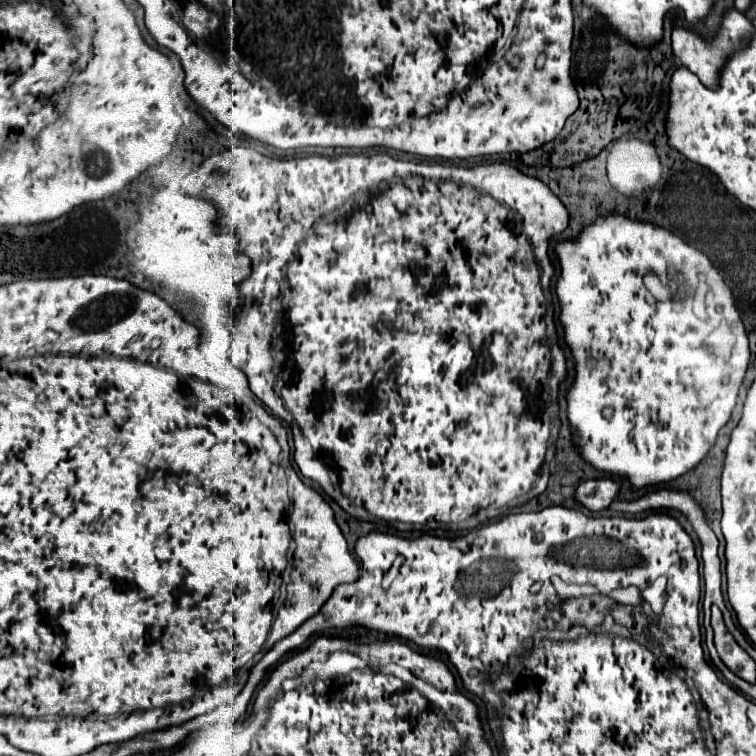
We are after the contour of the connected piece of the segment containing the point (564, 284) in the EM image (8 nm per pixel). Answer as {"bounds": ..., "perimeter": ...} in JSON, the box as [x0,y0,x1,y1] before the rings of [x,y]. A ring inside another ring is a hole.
{"bounds":[556,213,750,489],"perimeter":[[[618,213],[596,217],[592,225],[584,227],[584,231],[580,233],[576,243],[574,241],[558,243],[556,255],[560,259],[560,275],[556,281],[556,293],[558,293],[560,305],[562,305],[562,323],[564,323],[566,339],[572,345],[576,361],[578,361],[576,381],[574,381],[574,387],[568,391],[568,419],[578,431],[576,445],[578,445],[582,457],[590,465],[594,465],[598,471],[628,477],[636,489],[644,487],[644,485],[670,481],[670,479],[684,475],[688,469],[692,469],[692,467],[696,467],[696,463],[700,463],[700,457],[704,457],[710,451],[712,443],[716,441],[718,431],[724,427],[724,423],[728,423],[732,407],[736,405],[736,399],[738,399],[738,389],[744,379],[748,359],[750,359],[746,329],[744,329],[740,313],[734,305],[734,297],[732,297],[730,287],[724,283],[724,279],[720,277],[718,269],[710,263],[710,259],[704,253],[696,251],[696,247],[684,243],[682,239],[676,239],[670,231],[664,231],[662,227],[632,221],[632,219],[618,215]],[[670,269],[674,269],[674,273],[680,275],[680,295],[678,295],[676,303],[674,301],[662,303],[662,301],[656,301],[650,295],[650,291],[644,287],[644,275],[656,273],[660,279],[666,279],[666,275],[670,275],[668,273]]]}

